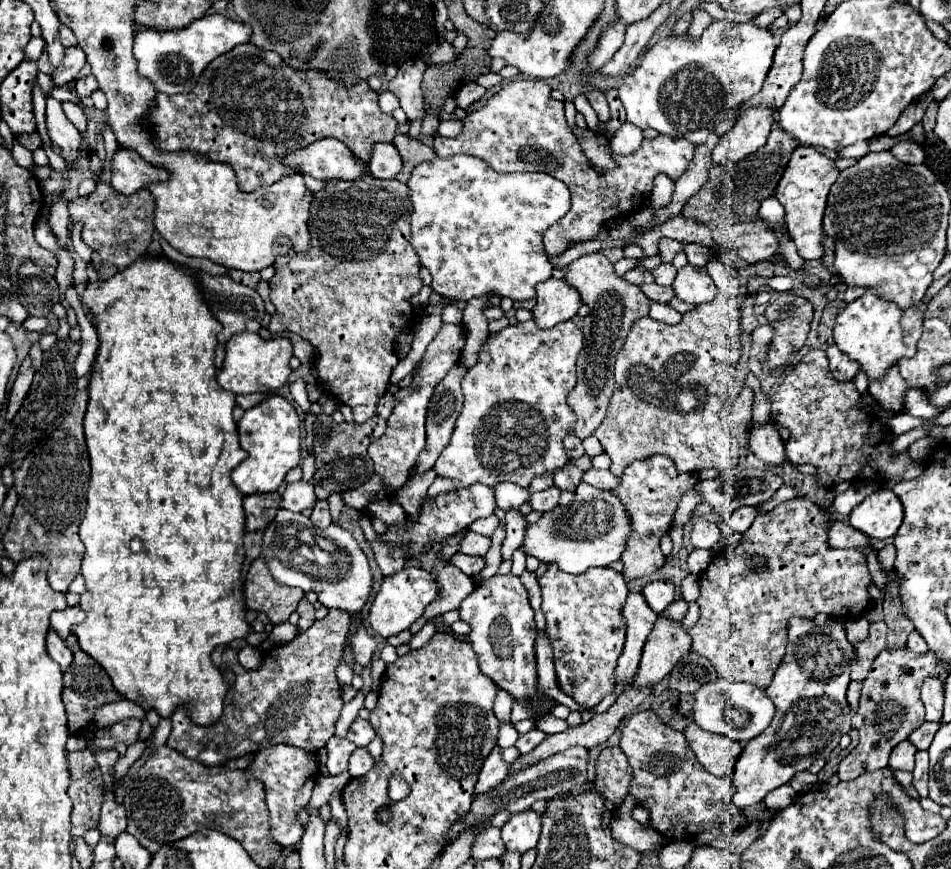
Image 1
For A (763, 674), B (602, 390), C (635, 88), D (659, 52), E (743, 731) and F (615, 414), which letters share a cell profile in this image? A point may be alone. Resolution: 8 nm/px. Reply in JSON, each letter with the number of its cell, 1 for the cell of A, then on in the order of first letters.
{"A":1,"B":2,"C":3,"D":3,"E":4,"F":5}

